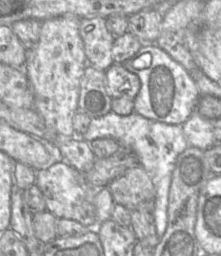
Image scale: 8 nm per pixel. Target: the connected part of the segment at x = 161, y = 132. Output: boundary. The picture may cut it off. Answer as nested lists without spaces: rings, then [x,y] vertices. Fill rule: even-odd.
[[[111,110],[104,116],[91,118],[87,130],[81,137],[87,142],[97,138],[112,138],[118,141],[122,148],[130,148],[137,155],[139,163],[146,170],[155,187],[154,219],[157,237],[161,239],[167,227],[169,190],[176,160],[178,155],[189,146],[182,125],[154,121],[136,112],[121,116]]]

